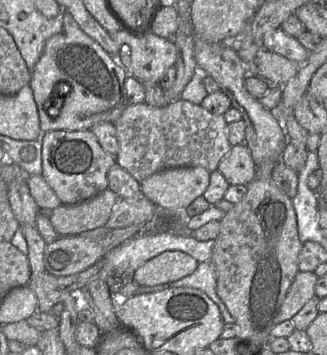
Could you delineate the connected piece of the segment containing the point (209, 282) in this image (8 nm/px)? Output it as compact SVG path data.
M211 260L201 262L198 264L196 270L179 280L174 282L168 282L165 284L159 284L155 286L139 286L135 283L131 283L128 287L127 297L129 298L133 295L154 293L169 288L181 288L181 287L191 287L196 288L204 292L208 298L210 298L219 308L223 324L233 323L234 318L229 313L225 304L222 302L220 297L216 292L216 273L215 268Z

